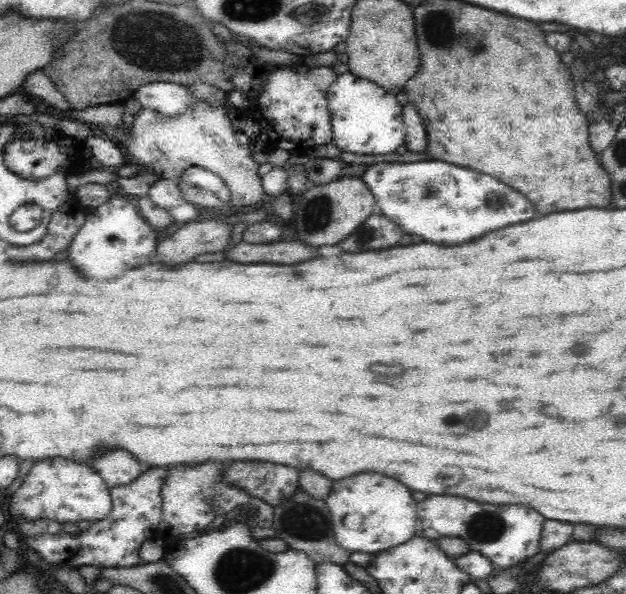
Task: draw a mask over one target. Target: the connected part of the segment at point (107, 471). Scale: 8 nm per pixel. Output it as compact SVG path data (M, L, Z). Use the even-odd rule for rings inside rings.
M103 451L93 461L93 467L101 473L104 482L109 488L129 485L133 477L143 473L137 459L127 451Z

